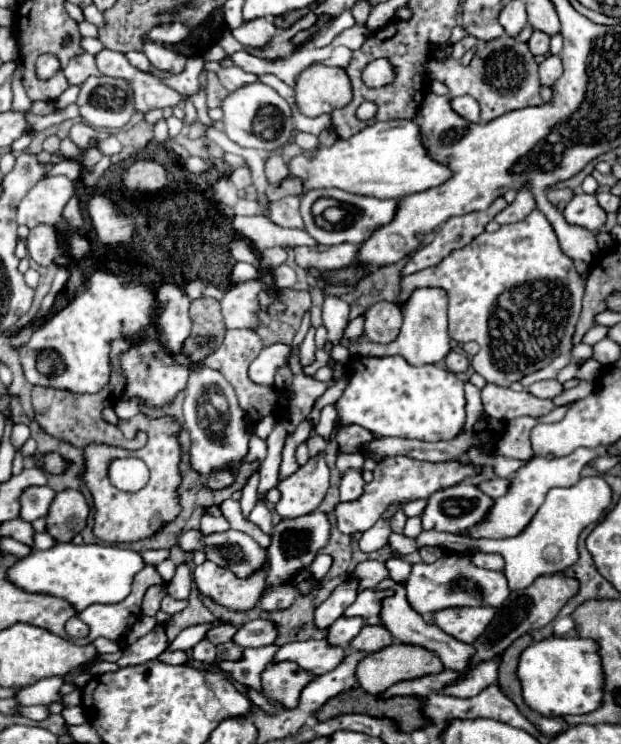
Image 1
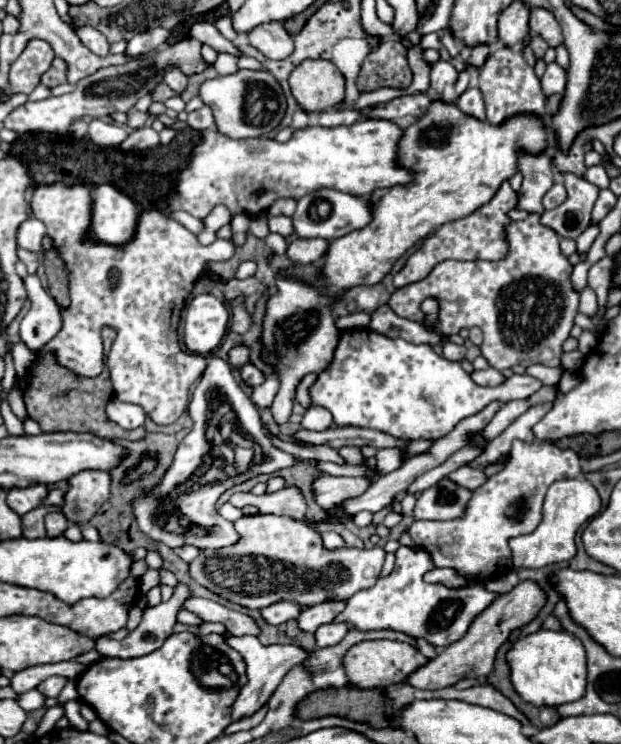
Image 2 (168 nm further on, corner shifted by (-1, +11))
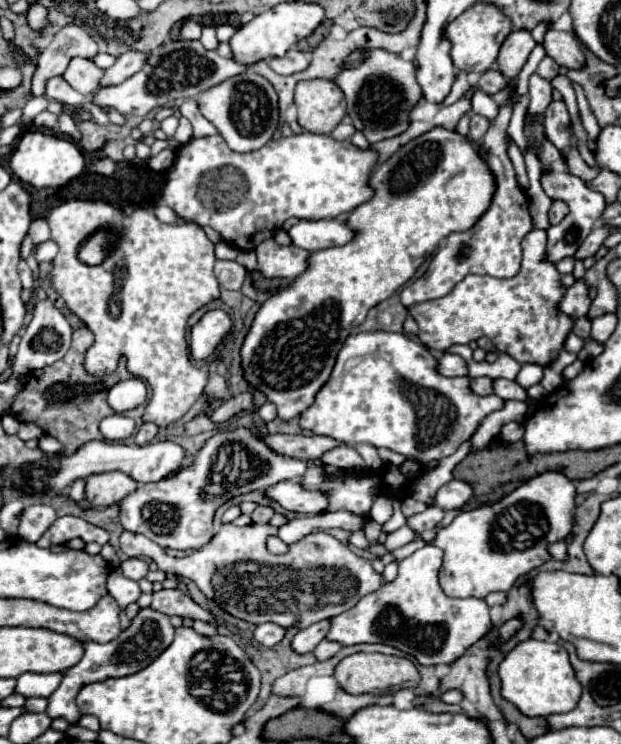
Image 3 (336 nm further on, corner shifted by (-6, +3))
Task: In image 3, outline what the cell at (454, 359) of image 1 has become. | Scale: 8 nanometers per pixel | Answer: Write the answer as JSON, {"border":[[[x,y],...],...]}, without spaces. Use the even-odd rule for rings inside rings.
{"border":[[[445,352],[437,360],[437,372],[443,376],[467,376],[469,370],[467,370],[467,362],[461,356]]]}

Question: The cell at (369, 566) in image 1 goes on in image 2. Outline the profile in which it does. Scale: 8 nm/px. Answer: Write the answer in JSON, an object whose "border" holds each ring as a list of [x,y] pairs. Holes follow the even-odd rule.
{"border":[[[274,514],[242,516],[234,522],[242,540],[230,548],[206,550],[190,564],[192,578],[210,592],[246,606],[262,610],[278,600],[294,600],[302,606],[314,606],[324,600],[346,600],[362,588],[370,588],[380,578],[386,552],[374,548],[338,548],[326,550],[320,534],[308,524]],[[214,558],[214,578],[206,572],[206,562]]]}

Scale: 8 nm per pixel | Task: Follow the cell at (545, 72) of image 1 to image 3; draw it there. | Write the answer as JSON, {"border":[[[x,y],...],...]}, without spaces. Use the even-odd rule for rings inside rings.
{"border":[[[551,102],[547,112],[545,112],[545,120],[543,120],[543,128],[545,128],[545,138],[561,152],[565,154],[565,150],[573,144],[571,136],[571,118],[569,112],[565,108],[565,102]]]}

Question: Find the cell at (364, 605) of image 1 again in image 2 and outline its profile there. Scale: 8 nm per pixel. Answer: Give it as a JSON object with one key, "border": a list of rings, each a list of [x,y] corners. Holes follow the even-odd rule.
{"border":[[[406,548],[396,550],[396,566],[390,576],[380,578],[372,588],[358,590],[348,598],[346,608],[334,618],[334,622],[348,622],[358,630],[398,630],[414,638],[424,638],[432,646],[450,646],[460,640],[474,618],[496,598],[494,592],[488,592],[484,586],[470,586],[462,590],[450,590],[442,584],[426,584],[422,576],[430,570],[432,558],[424,548]]]}

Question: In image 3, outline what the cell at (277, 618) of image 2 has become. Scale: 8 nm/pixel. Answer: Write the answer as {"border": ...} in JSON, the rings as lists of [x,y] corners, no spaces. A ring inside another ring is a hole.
{"border":[[[259,624],[255,630],[253,630],[253,636],[259,644],[267,646],[267,648],[273,648],[275,644],[279,644],[285,636],[285,628],[279,628],[277,624]]]}

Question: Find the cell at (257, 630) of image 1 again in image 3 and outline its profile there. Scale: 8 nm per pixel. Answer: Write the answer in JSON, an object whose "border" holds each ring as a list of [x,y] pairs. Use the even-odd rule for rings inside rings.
{"border":[[[175,588],[175,590],[159,590],[159,592],[153,592],[153,602],[151,602],[151,608],[157,610],[157,612],[163,612],[167,616],[181,616],[181,618],[193,618],[193,620],[205,620],[209,624],[215,624],[215,618],[205,610],[201,608],[199,604],[195,604],[189,594],[181,588]]]}

